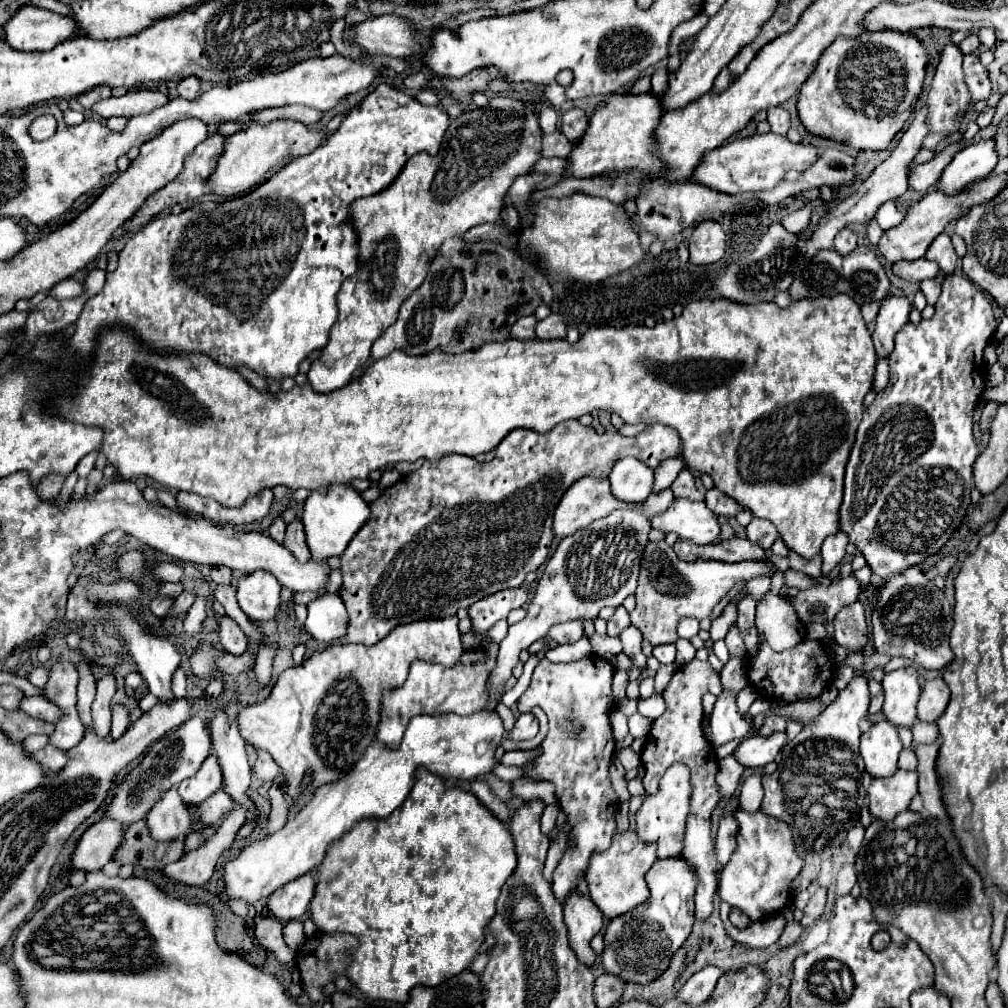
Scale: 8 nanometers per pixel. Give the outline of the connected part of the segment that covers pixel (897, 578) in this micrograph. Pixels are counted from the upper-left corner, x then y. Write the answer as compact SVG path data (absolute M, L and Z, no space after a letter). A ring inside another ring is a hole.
M916 567L894 575L878 593L872 627L876 651L890 657L908 657L916 665L930 671L946 669L952 663L954 653L950 651L950 631L952 631L952 609L944 593Z

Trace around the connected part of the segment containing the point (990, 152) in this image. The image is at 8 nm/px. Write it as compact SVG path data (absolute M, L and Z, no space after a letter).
M986 139L974 145L966 145L954 155L944 173L940 175L938 191L958 193L972 181L986 177L998 163L998 149L994 139Z

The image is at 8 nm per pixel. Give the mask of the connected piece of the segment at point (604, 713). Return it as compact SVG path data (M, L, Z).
M590 655L574 663L552 663L548 659L542 659L534 669L530 687L516 703L520 713L529 713L531 707L540 707L550 719L550 731L546 739L540 743L542 753L534 757L530 763L526 763L526 777L532 781L540 779L540 781L554 783L556 799L560 803L560 809L566 813L568 849L564 851L558 867L554 869L554 881L552 881L554 895L560 901L564 901L566 895L570 895L570 891L578 887L582 873L588 869L590 855L608 849L612 835L616 831L614 815L616 815L618 797L610 783L610 763L616 753L616 741L612 737L612 725L610 725L610 713L616 707L616 697L612 693L612 679L614 679L614 667L600 655Z

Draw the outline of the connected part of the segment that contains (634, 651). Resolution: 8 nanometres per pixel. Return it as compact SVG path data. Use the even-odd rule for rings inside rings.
M630 625L630 627L626 627L622 633L620 633L620 641L622 641L622 651L632 659L632 663L636 665L636 667L646 667L646 657L644 657L644 653L642 653L642 647L640 647L640 643L642 643L642 633L634 627L634 625Z

